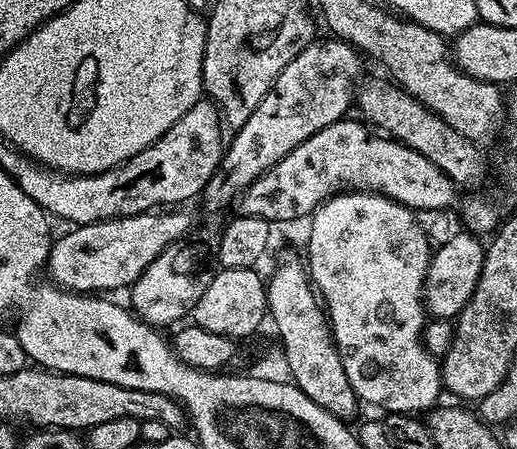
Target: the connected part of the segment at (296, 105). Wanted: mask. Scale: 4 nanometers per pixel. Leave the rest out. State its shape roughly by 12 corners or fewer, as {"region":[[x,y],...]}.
{"region":[[316,39],[229,138],[200,194],[222,213],[352,109],[357,49]]}

